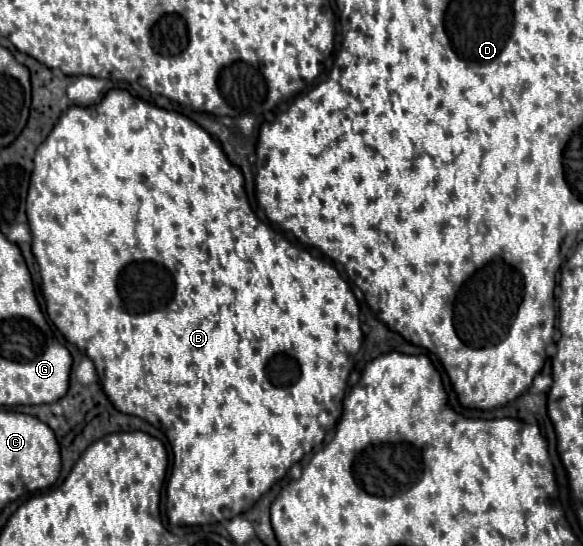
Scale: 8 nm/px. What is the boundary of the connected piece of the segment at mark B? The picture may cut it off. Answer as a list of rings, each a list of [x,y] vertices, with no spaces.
[[[109,90],[101,102],[91,106],[71,106],[37,148],[33,162],[35,170],[27,194],[27,218],[33,234],[31,248],[41,268],[41,290],[47,302],[47,314],[61,334],[83,348],[93,360],[113,406],[119,412],[139,416],[163,428],[169,438],[173,446],[173,470],[167,484],[169,522],[193,526],[243,514],[287,474],[291,456],[293,462],[299,462],[325,440],[325,434],[333,430],[341,416],[353,356],[359,352],[363,340],[359,304],[351,286],[331,262],[291,244],[281,232],[255,216],[245,196],[241,170],[227,160],[221,144],[207,130],[191,118],[143,102],[127,90]]]

